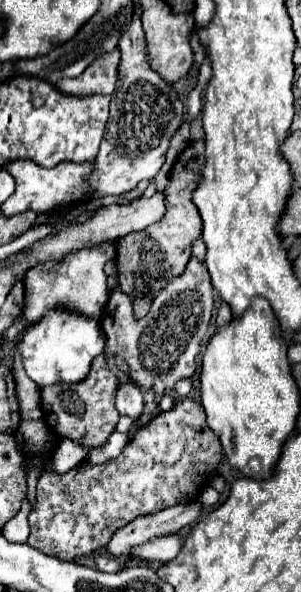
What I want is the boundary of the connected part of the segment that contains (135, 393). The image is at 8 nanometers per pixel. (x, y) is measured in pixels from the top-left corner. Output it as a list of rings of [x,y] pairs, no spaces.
[[[122,384],[116,394],[116,410],[122,416],[130,416],[132,420],[138,420],[144,410],[144,398],[140,388],[134,384]]]

